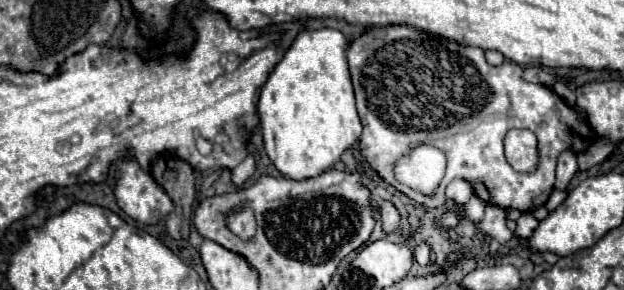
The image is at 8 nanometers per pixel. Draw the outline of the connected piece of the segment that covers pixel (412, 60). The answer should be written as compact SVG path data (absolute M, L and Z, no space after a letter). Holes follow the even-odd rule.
M385 26L385 28L371 28L363 32L357 40L351 42L347 50L351 80L357 98L357 112L363 124L363 134L359 138L359 152L367 160L367 164L395 190L409 196L417 204L427 210L439 208L447 202L445 188L451 180L463 178L471 184L475 196L483 202L495 204L503 210L519 210L531 212L543 206L554 190L555 165L557 156L563 150L583 152L595 140L589 124L579 120L579 116L559 98L551 88L541 84L531 84L523 80L523 68L515 62L505 60L501 66L489 66L481 48L471 48L457 44L447 38L439 38L411 26ZM511 128L527 128L535 132L539 140L539 168L533 174L519 174L515 172L503 154L503 138ZM417 144L431 144L437 146L447 154L447 174L439 192L435 196L419 196L419 192L411 192L411 188L399 184L391 172L391 164L401 156L401 150L411 150Z

